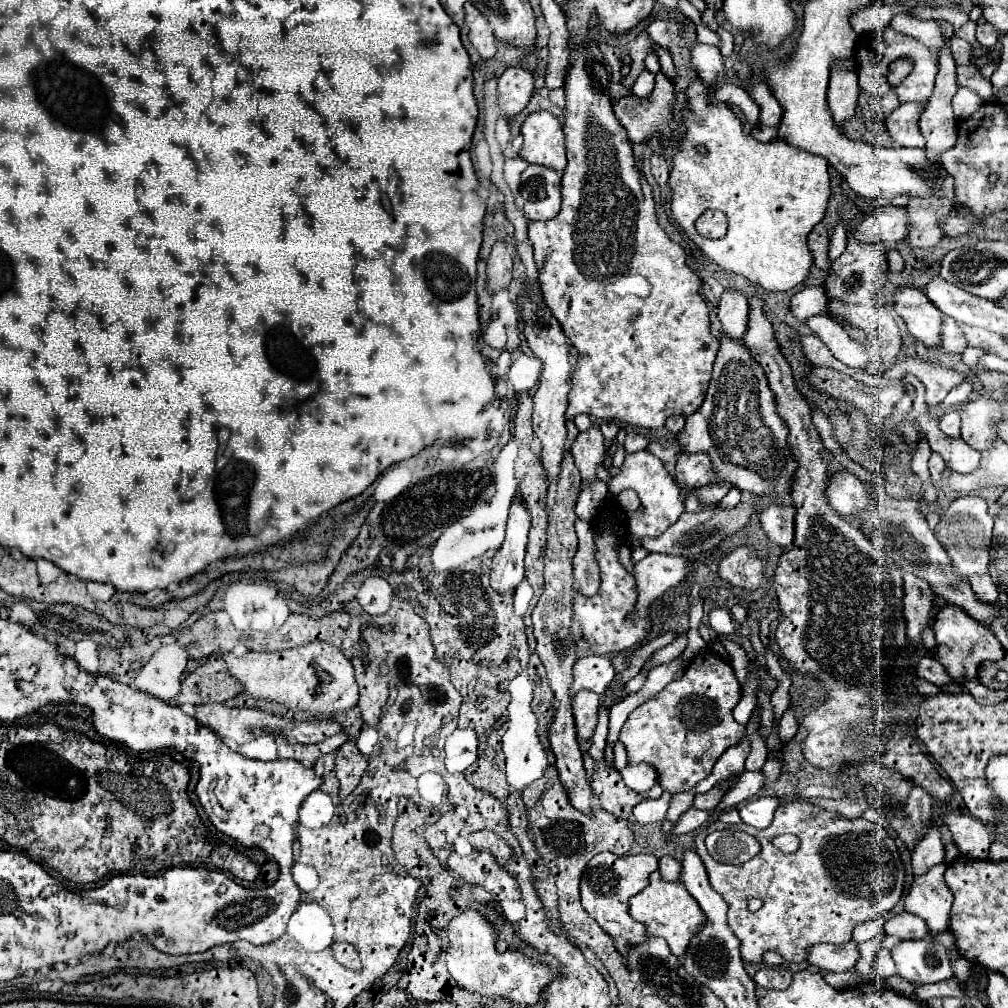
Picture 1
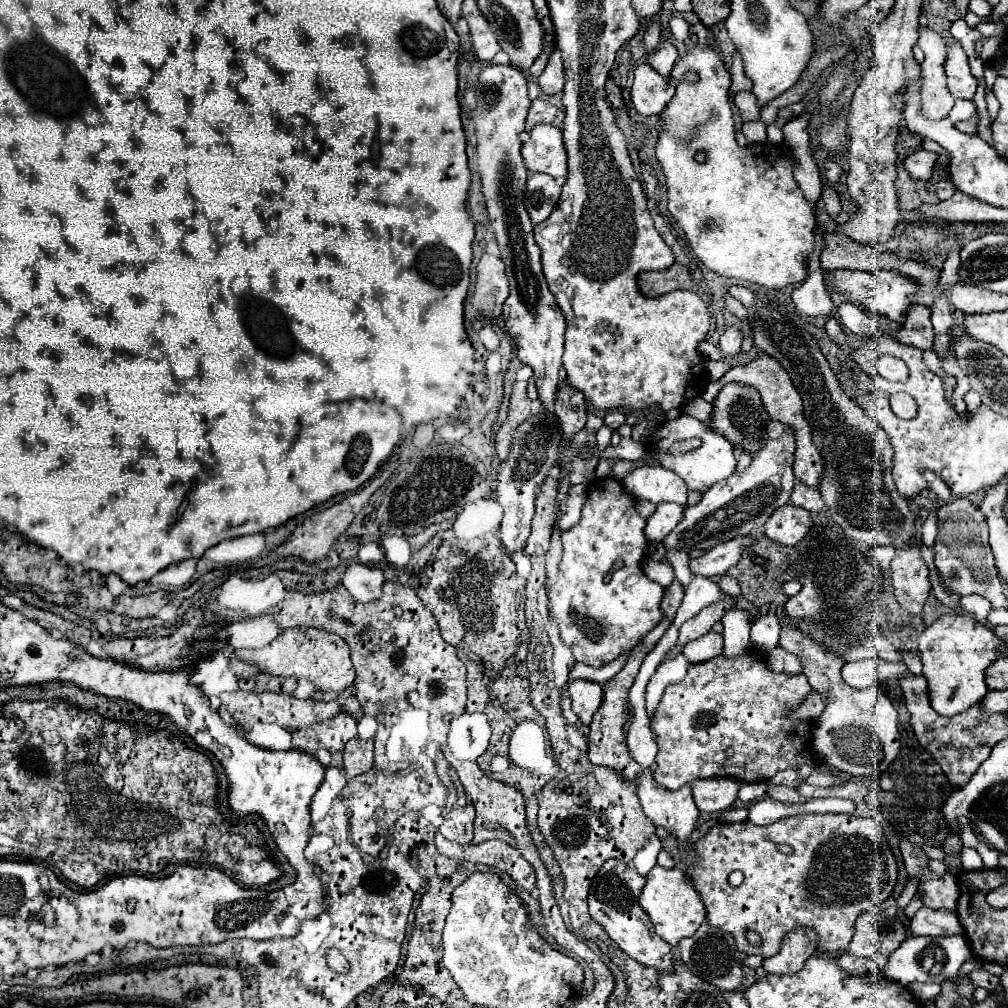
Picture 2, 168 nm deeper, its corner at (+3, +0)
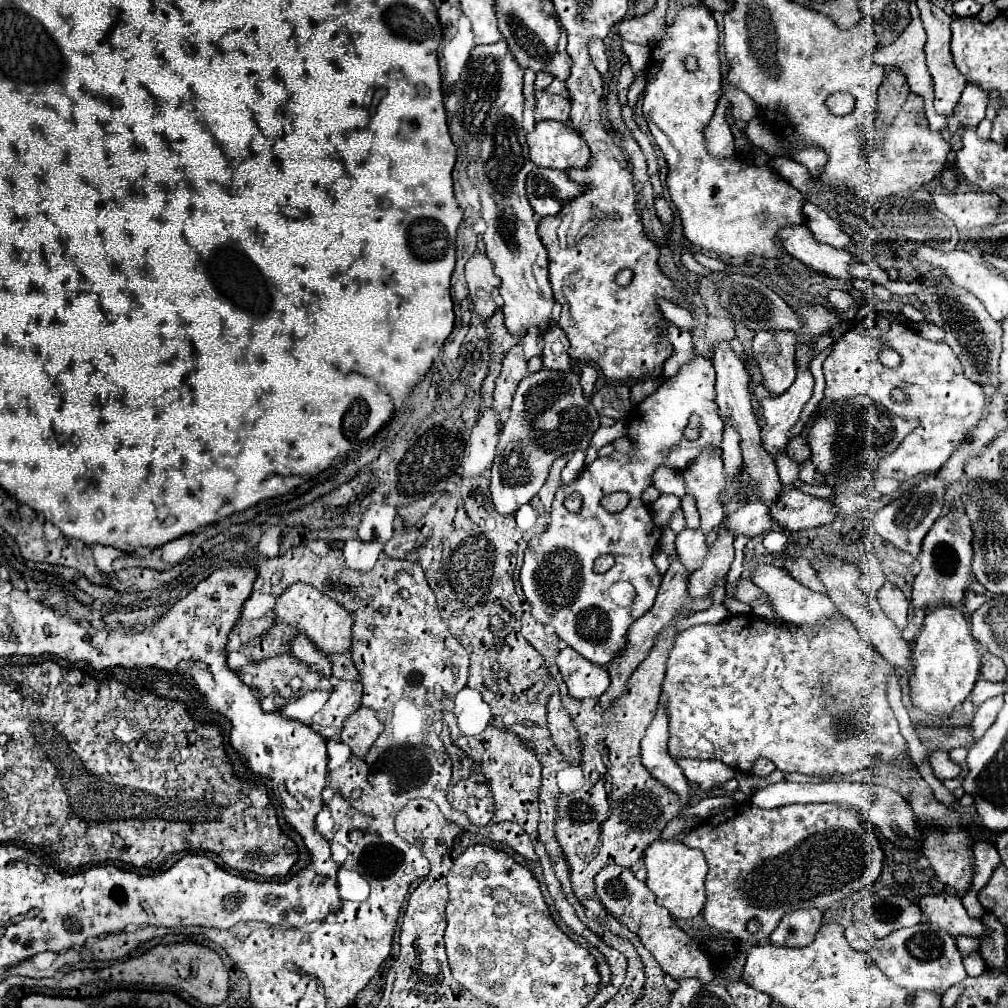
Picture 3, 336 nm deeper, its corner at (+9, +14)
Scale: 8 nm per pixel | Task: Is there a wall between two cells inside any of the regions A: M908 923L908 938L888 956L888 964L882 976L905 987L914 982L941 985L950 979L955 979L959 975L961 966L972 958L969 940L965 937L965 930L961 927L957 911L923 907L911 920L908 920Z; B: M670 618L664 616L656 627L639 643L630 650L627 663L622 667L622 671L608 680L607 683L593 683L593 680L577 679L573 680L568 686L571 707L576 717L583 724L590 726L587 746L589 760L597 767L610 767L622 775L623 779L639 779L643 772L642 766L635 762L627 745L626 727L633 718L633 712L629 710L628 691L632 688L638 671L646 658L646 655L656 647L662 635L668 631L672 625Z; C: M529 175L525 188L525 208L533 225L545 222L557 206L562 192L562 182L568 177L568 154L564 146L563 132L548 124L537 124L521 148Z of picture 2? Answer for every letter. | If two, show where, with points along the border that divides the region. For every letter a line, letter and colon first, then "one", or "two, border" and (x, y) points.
A: two, border (909, 935), (937, 936), (964, 935)
B: two, border (603, 685), (603, 699), (595, 710), (589, 724)
C: two, border (529, 173), (547, 173), (561, 182)

